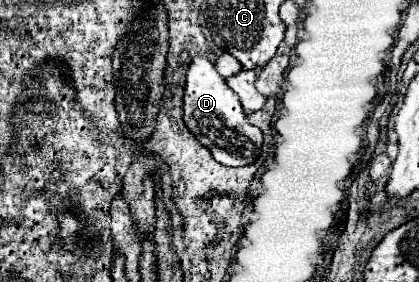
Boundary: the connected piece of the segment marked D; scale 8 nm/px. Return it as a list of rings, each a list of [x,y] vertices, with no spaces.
[[[194,57],[186,71],[184,125],[204,147],[210,149],[212,157],[226,167],[250,165],[262,151],[262,131],[246,121],[236,93],[228,89],[224,77],[218,75],[212,61],[206,57]]]

